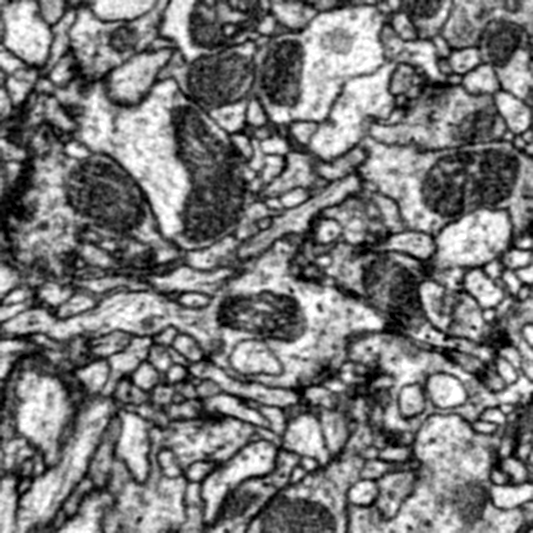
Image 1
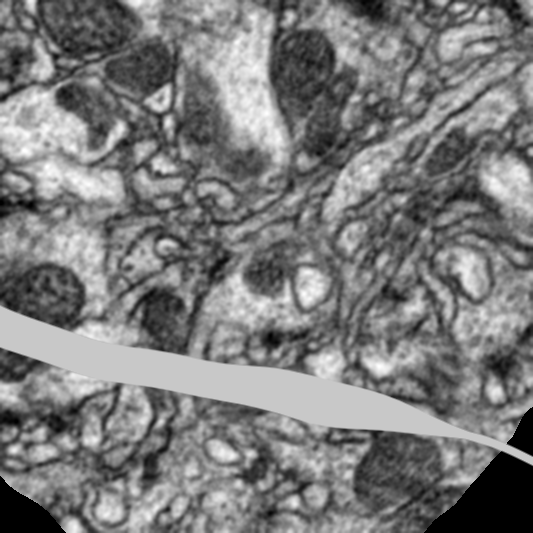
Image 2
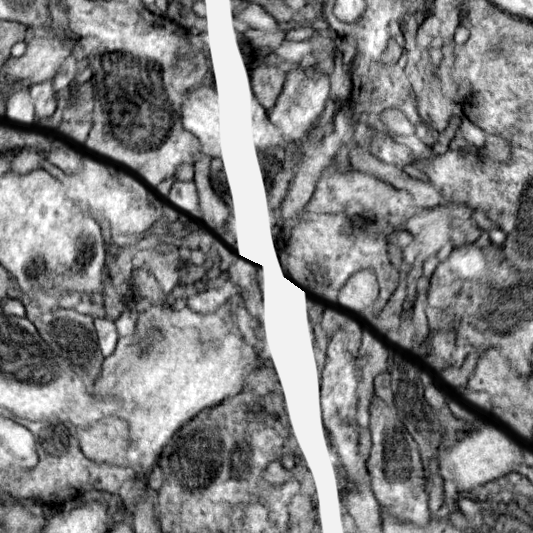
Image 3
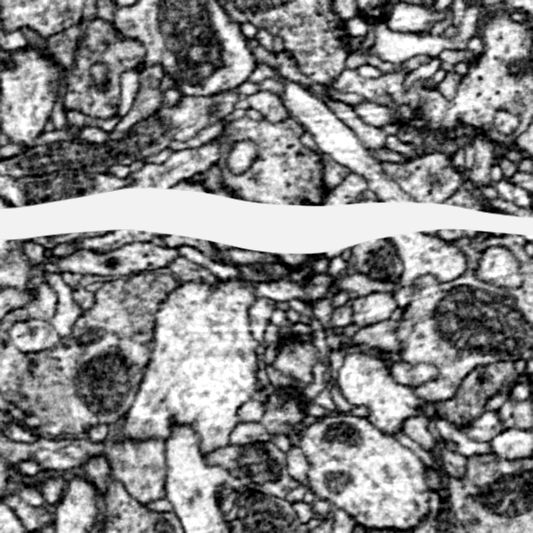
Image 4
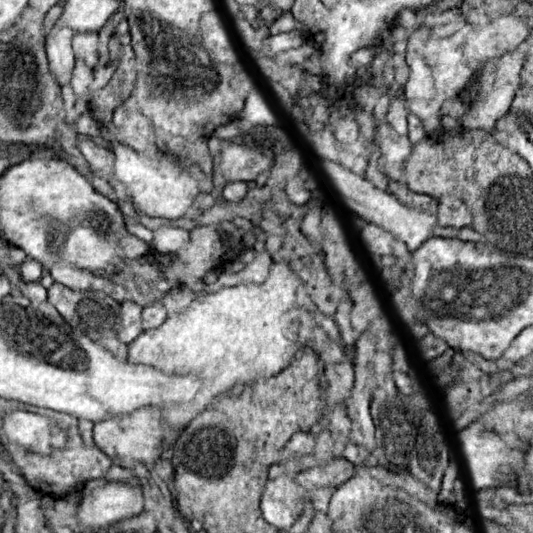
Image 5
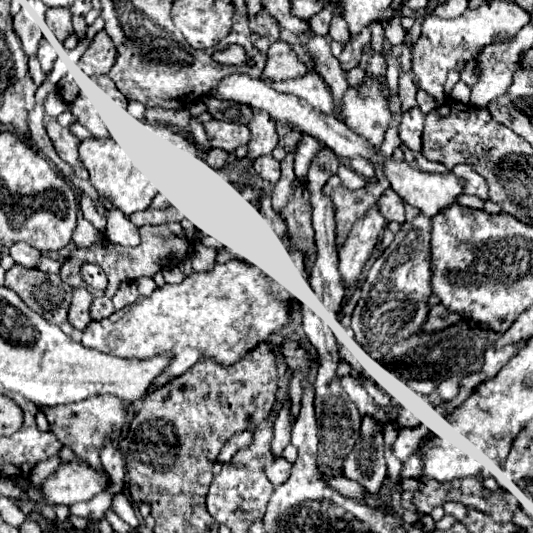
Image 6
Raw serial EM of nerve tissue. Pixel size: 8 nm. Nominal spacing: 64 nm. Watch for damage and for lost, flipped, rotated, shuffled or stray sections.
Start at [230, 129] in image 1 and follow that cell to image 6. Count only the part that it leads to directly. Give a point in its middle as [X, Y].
[79, 311]

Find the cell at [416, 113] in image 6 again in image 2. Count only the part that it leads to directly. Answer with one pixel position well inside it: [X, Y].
[168, 482]

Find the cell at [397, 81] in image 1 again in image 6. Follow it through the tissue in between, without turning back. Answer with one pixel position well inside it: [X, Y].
[64, 141]

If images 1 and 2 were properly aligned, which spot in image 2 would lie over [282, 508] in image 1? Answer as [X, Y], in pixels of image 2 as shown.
[387, 442]

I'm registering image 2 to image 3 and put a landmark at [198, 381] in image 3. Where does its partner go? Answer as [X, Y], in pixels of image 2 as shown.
[262, 128]

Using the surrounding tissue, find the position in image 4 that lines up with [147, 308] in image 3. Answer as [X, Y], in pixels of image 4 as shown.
[266, 383]

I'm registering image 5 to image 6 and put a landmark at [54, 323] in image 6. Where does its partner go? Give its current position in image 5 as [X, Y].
[99, 339]

